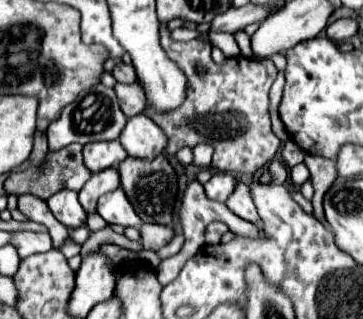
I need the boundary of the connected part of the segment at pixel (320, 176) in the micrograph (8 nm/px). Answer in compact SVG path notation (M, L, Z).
M305 155L305 165L311 173L311 183L315 187L315 197L313 197L313 215L321 222L326 222L323 210L323 195L331 187L331 183L337 179L335 163L333 159L321 157L321 155Z

